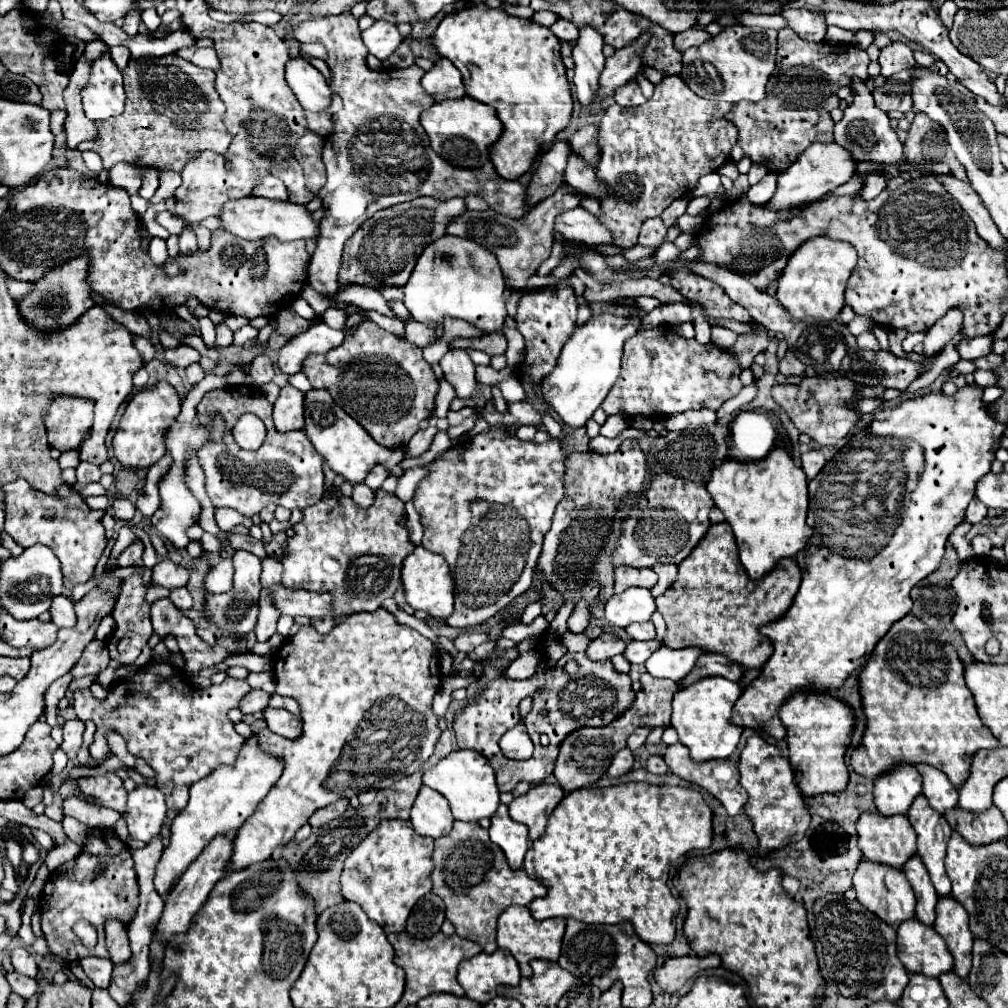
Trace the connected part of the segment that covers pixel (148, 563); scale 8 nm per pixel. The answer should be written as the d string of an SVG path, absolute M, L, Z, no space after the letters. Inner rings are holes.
M132 527L131 529L144 544L144 553L142 556L143 565L148 568L153 568L153 566L158 563L158 556L154 547L152 546L148 534L143 529L137 527Z

